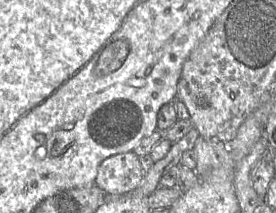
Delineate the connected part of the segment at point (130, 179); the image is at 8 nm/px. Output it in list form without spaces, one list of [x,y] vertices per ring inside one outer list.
[[[130,151],[103,160],[94,184],[105,195],[125,195],[138,188],[144,176],[139,156]]]

